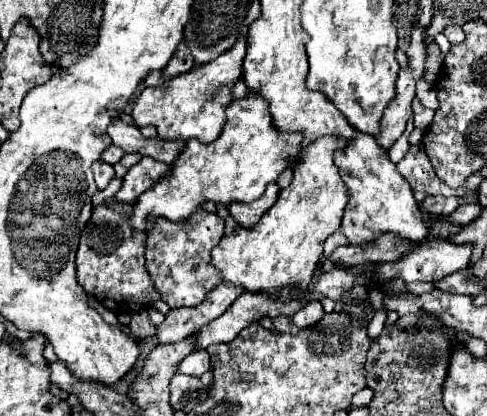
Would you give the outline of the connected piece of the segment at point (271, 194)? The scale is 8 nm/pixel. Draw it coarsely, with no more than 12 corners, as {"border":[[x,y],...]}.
{"border":[[278,184],[250,204],[234,202],[230,216],[240,226],[254,226],[278,198]]}

